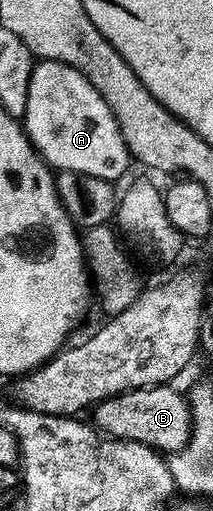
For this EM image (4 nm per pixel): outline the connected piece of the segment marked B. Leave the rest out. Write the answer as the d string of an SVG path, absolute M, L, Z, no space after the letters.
M172 385L164 386L146 386L143 390L129 390L126 394L116 394L114 398L106 398L104 402L96 403L92 411L92 425L100 433L111 437L119 438L122 442L138 442L144 446L151 447L152 450L164 452L166 455L176 454L182 450L189 442L193 421L189 404L184 393L172 390Z

